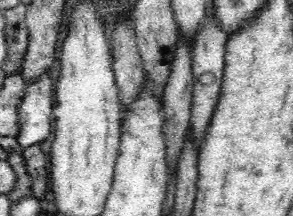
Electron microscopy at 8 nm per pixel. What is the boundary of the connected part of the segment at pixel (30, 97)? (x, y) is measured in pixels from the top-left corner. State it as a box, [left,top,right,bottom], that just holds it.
[16,73,55,149]

